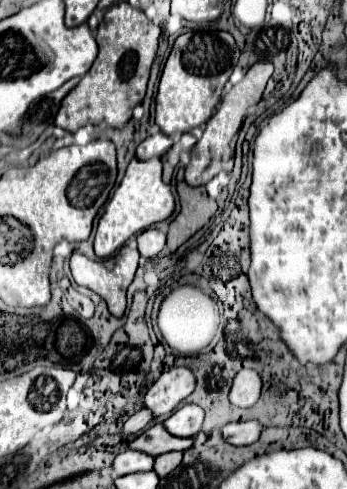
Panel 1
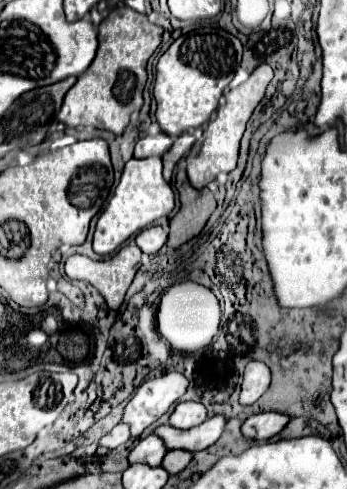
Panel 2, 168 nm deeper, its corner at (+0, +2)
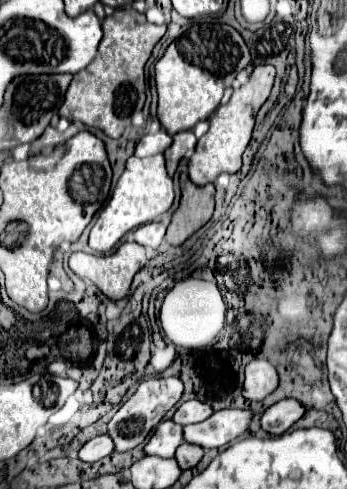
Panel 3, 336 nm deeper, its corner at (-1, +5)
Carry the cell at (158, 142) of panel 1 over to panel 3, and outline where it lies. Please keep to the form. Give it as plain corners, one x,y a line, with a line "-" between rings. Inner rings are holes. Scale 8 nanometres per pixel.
158,130
156,134
142,136
142,140
136,146
136,154
140,158
142,156
154,156
154,154
164,152
170,144
172,144
172,136
168,132
164,132
164,130

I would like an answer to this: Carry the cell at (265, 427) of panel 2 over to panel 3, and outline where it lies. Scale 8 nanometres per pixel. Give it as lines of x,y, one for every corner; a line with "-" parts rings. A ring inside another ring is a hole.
280,400
266,408
266,412
260,418
260,426
264,432
272,436
284,434
296,420
304,416
306,408
298,400

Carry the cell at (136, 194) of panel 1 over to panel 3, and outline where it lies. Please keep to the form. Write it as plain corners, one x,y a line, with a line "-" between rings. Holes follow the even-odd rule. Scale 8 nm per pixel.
135,149
134,154
128,158
126,170
120,176
112,198
100,210
96,224
90,230
90,248
92,250
96,250
100,254
110,252
126,232
130,232
142,224
152,222
154,218
162,216
172,206
174,188
172,188
172,178
166,174
163,153
160,152
160,154
150,156
150,158
138,158

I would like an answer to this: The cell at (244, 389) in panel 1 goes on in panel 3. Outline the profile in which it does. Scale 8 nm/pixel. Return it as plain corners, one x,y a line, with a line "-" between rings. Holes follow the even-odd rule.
252,360
246,366
246,380
242,396
250,402
264,400
278,386
278,372
268,360

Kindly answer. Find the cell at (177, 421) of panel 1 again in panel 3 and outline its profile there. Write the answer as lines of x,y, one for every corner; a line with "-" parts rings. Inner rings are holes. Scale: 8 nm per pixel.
188,400
188,402
184,402
184,404
176,410
176,414
174,414
172,420
174,420
176,424
180,424
180,426
186,426
186,424
196,424
196,422
206,420
212,412
214,412
214,410
212,410
208,404
204,404
204,402
200,402
200,400

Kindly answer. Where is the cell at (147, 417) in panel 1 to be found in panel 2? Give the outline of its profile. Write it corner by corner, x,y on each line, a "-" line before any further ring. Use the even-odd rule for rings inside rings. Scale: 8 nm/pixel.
119,423
119,425
113,427
107,435
103,435
103,437
97,441
97,445
111,451
111,449
117,449
119,445
123,445
123,443
127,443
127,441
129,441
129,425

